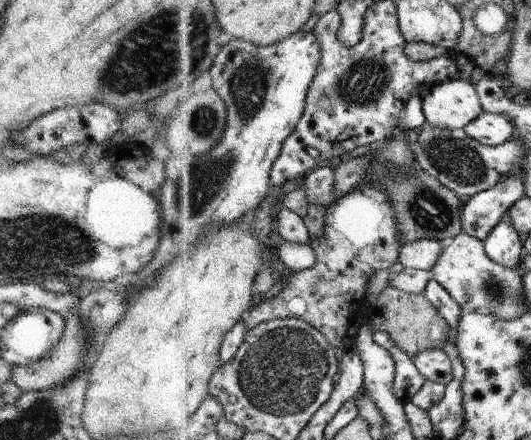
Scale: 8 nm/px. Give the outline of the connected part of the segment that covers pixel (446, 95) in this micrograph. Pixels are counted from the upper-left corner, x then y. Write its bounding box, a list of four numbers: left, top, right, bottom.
[424,78,484,130]

